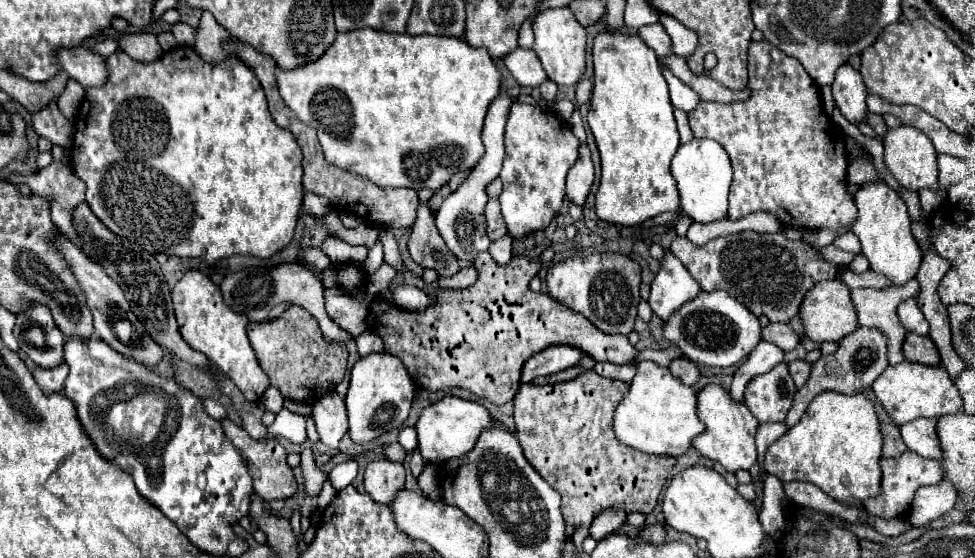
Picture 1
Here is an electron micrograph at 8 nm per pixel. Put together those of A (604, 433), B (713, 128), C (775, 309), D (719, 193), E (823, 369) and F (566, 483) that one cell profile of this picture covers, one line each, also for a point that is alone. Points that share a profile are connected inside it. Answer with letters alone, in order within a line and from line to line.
A F
B
C
D
E

